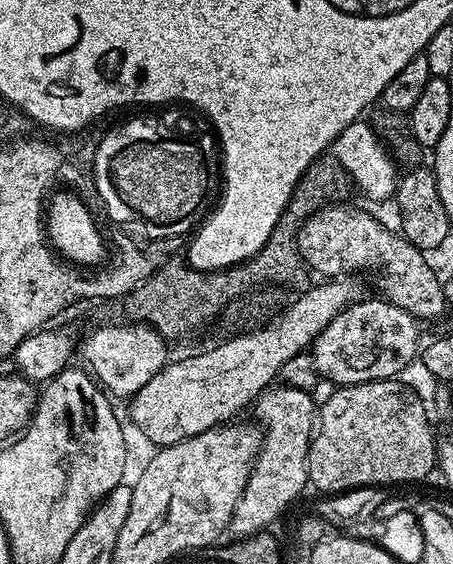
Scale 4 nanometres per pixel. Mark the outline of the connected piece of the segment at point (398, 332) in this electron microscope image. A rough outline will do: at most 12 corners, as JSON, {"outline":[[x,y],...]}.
{"outline":[[380,297],[354,301],[313,340],[335,386],[395,378],[419,322]]}

